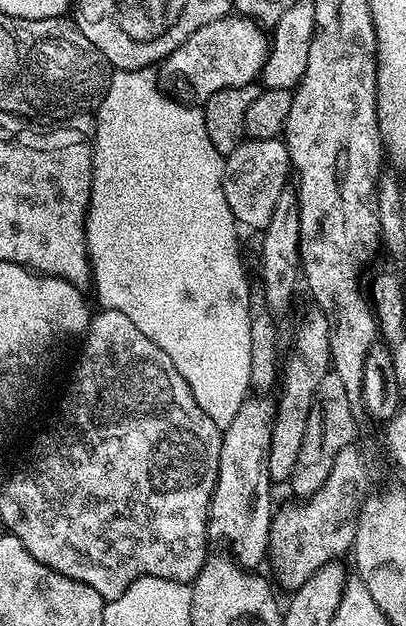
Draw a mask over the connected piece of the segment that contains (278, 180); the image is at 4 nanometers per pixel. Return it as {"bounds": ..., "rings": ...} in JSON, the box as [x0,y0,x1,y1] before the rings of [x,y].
{"bounds":[223,137,290,230],"rings":[[[275,137],[258,141],[245,139],[225,157],[223,195],[227,195],[227,207],[231,207],[238,226],[265,230],[267,223],[271,223],[271,215],[275,215],[275,203],[279,203],[279,195],[283,195],[290,181],[289,152],[284,140]]]}

